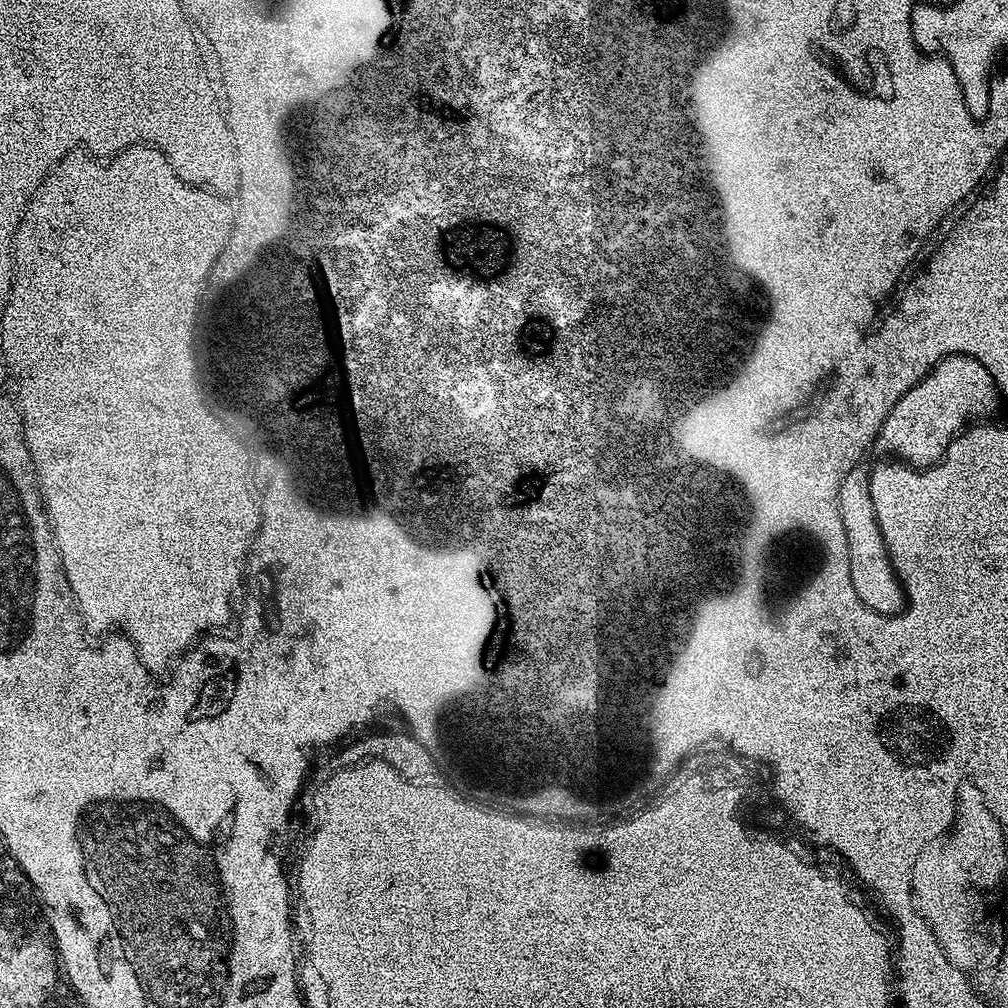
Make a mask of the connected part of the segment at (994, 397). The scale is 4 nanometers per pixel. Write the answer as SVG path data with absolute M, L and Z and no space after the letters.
M966 354L944 356L916 381L890 410L874 441L875 451L895 458L917 470L938 464L953 440L973 422L984 422L1002 403L994 378L978 358Z

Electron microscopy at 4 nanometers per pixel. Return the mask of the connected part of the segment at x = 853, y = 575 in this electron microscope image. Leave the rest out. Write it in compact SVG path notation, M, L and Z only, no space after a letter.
M860 466L853 467L842 478L842 486L838 490L838 514L842 514L842 530L846 530L846 563L850 566L850 582L854 586L854 594L862 598L871 612L895 618L906 607L904 586L888 560L888 551L874 514L874 502L870 498L870 476Z

